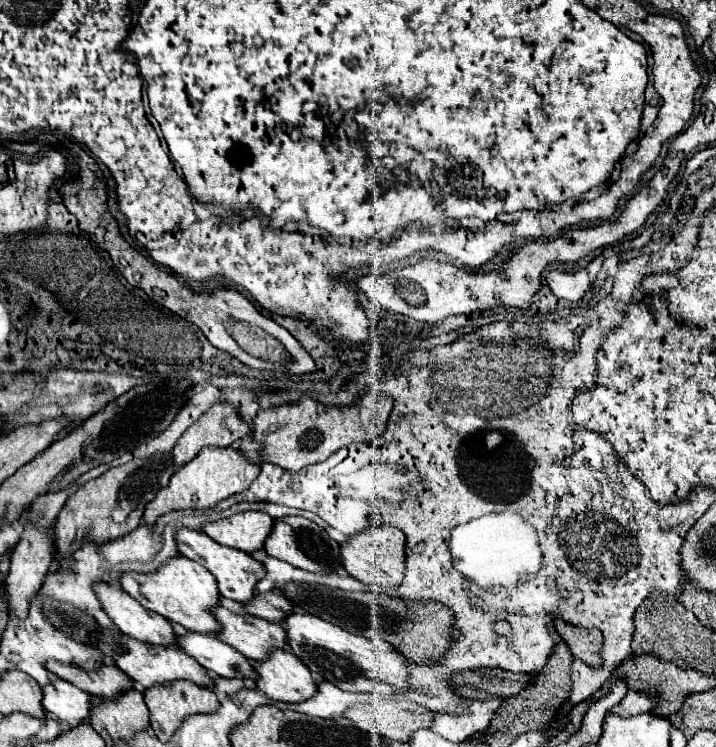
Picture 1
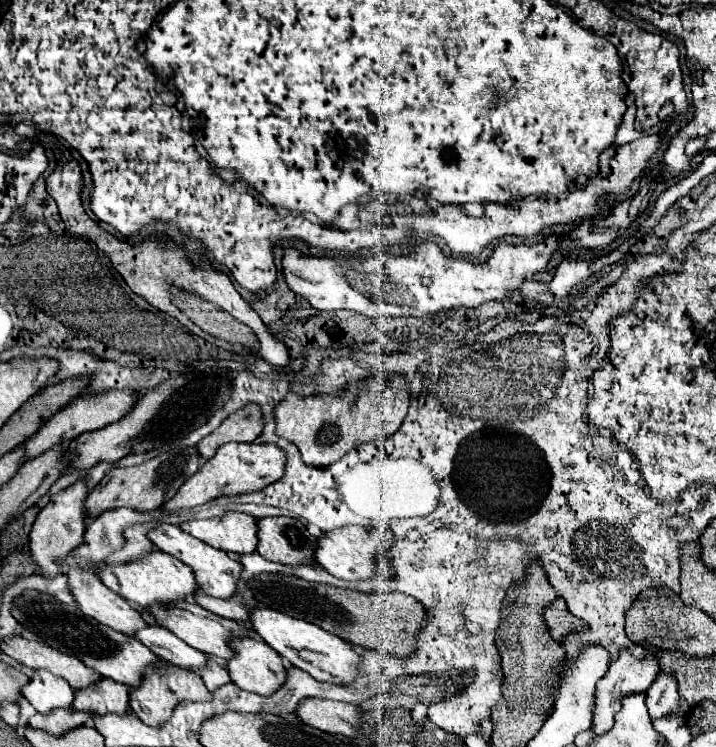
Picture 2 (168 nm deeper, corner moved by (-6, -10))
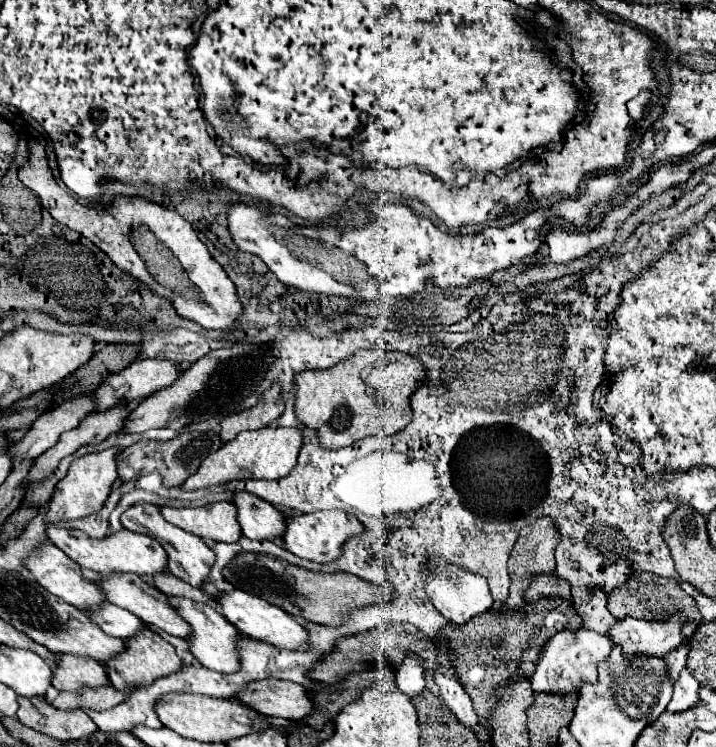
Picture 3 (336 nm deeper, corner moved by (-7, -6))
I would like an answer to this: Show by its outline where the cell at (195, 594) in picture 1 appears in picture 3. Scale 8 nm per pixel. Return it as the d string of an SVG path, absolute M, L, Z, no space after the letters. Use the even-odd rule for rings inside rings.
M47 524L45 528L47 538L61 548L71 560L75 560L79 566L89 568L97 574L111 574L111 572L133 572L139 576L149 576L149 574L157 574L167 570L167 554L163 550L163 546L143 534L135 534L129 530L119 530L113 534L107 534L103 540L91 540L91 536L87 536L81 530L73 530L73 528L59 528L53 524Z

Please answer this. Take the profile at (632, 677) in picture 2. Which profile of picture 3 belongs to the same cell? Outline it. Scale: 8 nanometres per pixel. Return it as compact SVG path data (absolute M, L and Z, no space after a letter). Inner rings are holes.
M675 612L667 620L637 620L623 618L617 620L609 628L609 638L613 644L623 646L623 652L647 654L647 656L665 656L675 650L683 642L683 626L687 624L687 616L683 612Z

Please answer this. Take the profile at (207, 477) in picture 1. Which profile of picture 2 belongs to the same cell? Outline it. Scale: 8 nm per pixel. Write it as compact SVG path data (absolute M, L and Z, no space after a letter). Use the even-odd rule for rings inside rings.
M230 442L218 448L214 458L202 464L196 474L192 474L180 490L162 506L164 510L180 510L206 504L220 496L236 496L236 494L250 494L266 488L268 484L280 480L284 474L284 452L276 444L252 444L252 442Z

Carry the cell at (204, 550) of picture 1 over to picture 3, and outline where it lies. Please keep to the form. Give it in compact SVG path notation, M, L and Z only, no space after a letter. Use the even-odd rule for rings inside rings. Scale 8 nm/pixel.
M141 502L141 504L135 504L131 508L127 508L123 514L121 514L121 524L123 528L131 530L131 532L139 532L139 534L147 534L155 540L159 540L159 544L163 544L165 552L167 552L167 568L173 576L185 580L187 584L199 588L203 584L203 580L209 576L209 570L215 562L215 554L213 550L199 538L199 536L193 536L191 532L185 532L173 524L169 524L161 514L159 514L159 508L153 506L153 504L147 504L147 502Z

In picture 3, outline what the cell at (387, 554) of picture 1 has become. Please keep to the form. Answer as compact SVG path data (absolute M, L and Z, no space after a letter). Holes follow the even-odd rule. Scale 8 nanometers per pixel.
M323 510L323 512L309 512L309 514L297 514L287 518L281 540L283 546L299 558L329 564L341 556L341 544L345 544L349 536L359 532L363 532L363 524L353 514L343 510L327 510L327 512Z

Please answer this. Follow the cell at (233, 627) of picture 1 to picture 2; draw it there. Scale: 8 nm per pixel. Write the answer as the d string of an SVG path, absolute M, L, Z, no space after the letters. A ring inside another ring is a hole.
M178 602L176 608L150 608L150 612L154 614L156 622L164 628L168 628L170 632L174 632L180 640L184 640L186 644L190 644L192 648L200 650L200 652L206 652L206 654L212 654L212 656L220 656L220 658L226 658L230 660L230 656L234 656L234 652L230 652L230 636L252 636L252 630L240 626L238 622L234 620L228 620L228 618L222 618L210 610L204 610L202 606L198 604L190 604L190 602Z

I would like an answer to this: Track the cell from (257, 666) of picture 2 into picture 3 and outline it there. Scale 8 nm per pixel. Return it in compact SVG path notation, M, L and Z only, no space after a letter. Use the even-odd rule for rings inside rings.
M169 596L167 602L191 626L191 636L185 642L189 644L189 652L197 658L197 662L201 666L223 672L223 674L231 674L231 672L239 670L239 656L235 650L235 640L241 634L237 628L233 628L227 620L223 620L223 616L219 612L215 612L215 608L211 608L207 604L199 604L199 602L181 598L181 596Z

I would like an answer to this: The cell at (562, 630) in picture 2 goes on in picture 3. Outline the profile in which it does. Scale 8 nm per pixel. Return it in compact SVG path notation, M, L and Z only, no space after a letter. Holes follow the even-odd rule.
M539 574L539 576L535 576L535 580L531 580L531 584L525 590L525 600L533 602L533 600L539 600L543 596L571 598L567 580L559 578L557 574Z

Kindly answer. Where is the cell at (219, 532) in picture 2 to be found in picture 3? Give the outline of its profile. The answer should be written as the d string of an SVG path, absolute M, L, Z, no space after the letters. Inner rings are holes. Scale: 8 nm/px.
M213 502L203 508L169 508L169 506L159 506L161 516L203 538L203 540L215 540L215 542L237 542L241 536L239 522L237 522L237 510L233 502Z

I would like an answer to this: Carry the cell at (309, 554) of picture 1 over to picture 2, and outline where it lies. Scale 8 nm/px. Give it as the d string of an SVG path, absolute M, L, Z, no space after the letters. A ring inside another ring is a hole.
M278 516L258 520L258 554L266 560L288 566L316 564L316 544L318 540L308 532L306 524L296 518Z

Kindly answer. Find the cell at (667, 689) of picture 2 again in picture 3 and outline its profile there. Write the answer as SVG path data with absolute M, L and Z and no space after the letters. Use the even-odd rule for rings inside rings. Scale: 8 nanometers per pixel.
M689 636L683 640L683 644L679 648L675 648L671 654L665 656L665 662L667 662L667 668L669 668L669 674L673 680L679 678L679 672L683 670L685 662L687 662L687 640Z

